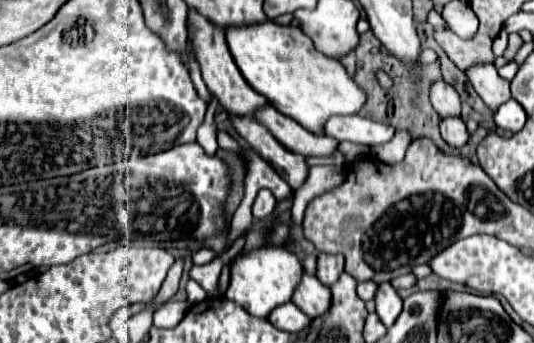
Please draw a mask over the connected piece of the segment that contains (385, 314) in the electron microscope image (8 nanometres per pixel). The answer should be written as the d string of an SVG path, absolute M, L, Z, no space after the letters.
M382 283L376 293L376 313L384 327L392 327L402 311L402 299L398 297L396 289L390 283Z

